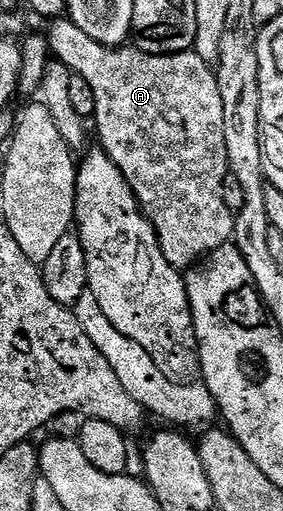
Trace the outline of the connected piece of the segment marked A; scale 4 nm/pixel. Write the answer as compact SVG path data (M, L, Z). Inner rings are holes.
M67 17L50 19L44 26L43 34L49 41L49 50L55 56L56 62L67 65L74 76L81 78L82 75L85 78L85 83L93 94L93 119L97 122L97 139L101 142L98 143L100 150L105 151L111 161L115 161L119 173L123 173L127 185L131 185L137 204L141 206L142 213L148 217L149 224L155 229L157 240L163 249L163 257L167 257L167 261L175 268L189 269L224 243L230 242L233 238L235 215L232 210L229 212L229 203L225 200L225 179L227 183L229 158L227 157L227 141L223 137L223 97L219 97L216 70L192 49L180 51L174 55L156 55L141 51L135 45L105 47L99 41L87 37L87 33L83 33L83 29L76 27Z

